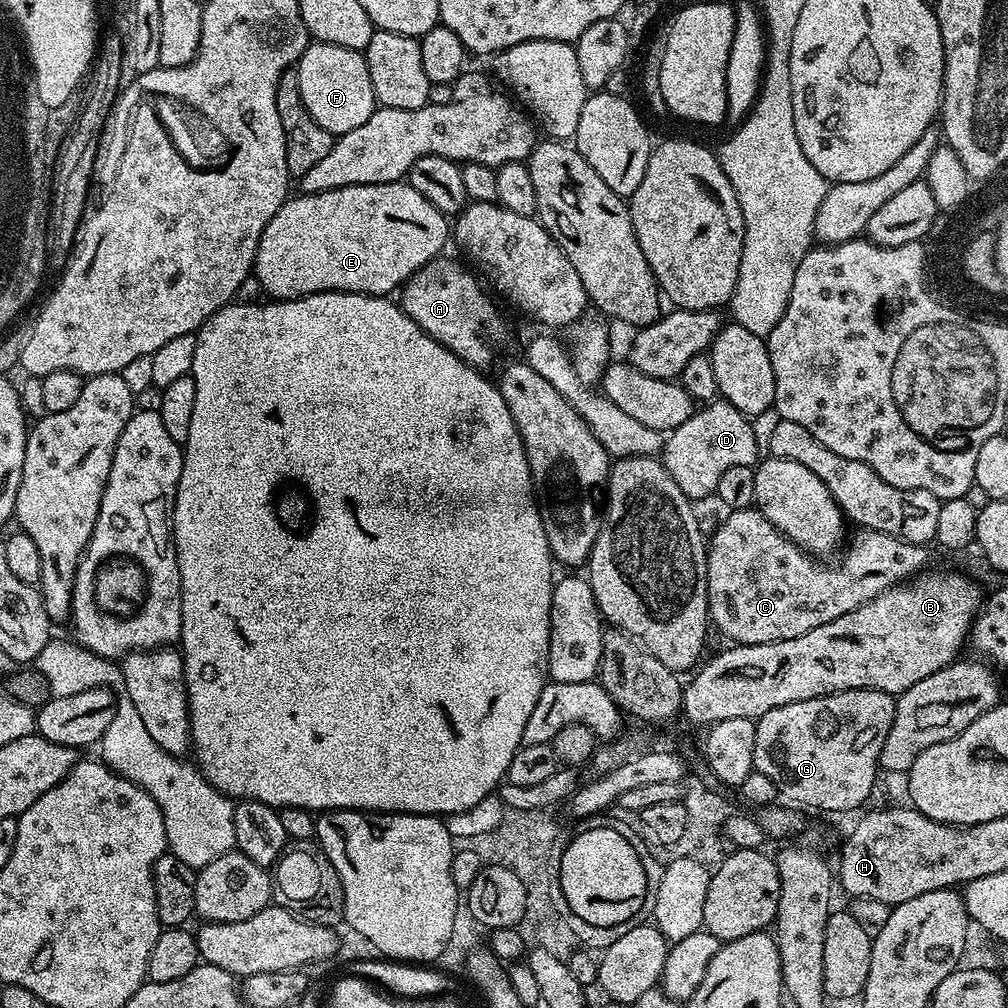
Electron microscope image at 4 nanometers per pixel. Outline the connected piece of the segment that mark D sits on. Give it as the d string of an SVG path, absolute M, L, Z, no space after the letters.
M723 398L705 403L701 410L693 411L692 416L682 426L667 433L662 451L664 469L678 482L678 490L693 502L704 500L715 493L719 478L730 466L753 467L761 459L762 444L756 441L753 421L744 416L734 405Z

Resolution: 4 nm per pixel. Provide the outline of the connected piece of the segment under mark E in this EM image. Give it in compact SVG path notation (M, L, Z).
M406 182L351 184L334 190L296 194L285 200L274 218L266 222L266 230L262 230L252 271L254 280L268 295L265 297L276 302L297 300L319 292L388 296L407 284L421 264L437 259L443 253L440 251L447 240L450 240L449 217L439 212L431 202L426 202L414 186Z

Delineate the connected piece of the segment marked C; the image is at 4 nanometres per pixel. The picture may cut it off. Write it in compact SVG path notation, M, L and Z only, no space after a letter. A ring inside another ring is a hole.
M755 507L738 509L729 511L728 517L721 522L716 528L716 533L711 533L710 543L707 545L708 550L708 614L711 623L724 636L729 636L732 644L765 644L766 642L782 642L786 638L798 638L802 634L806 634L810 630L814 630L814 626L826 626L826 622L834 622L834 618L842 618L842 614L846 614L850 610L862 607L866 602L878 595L879 592L887 592L889 588L915 577L917 574L923 573L929 567L928 551L929 549L922 544L907 544L905 540L899 540L897 536L890 534L882 534L881 532L869 532L867 530L857 531L857 536L853 538L852 545L850 543L843 549L844 561L841 564L828 564L832 562L817 562L808 553L800 549L793 540L789 540L775 528L767 518L760 513Z

